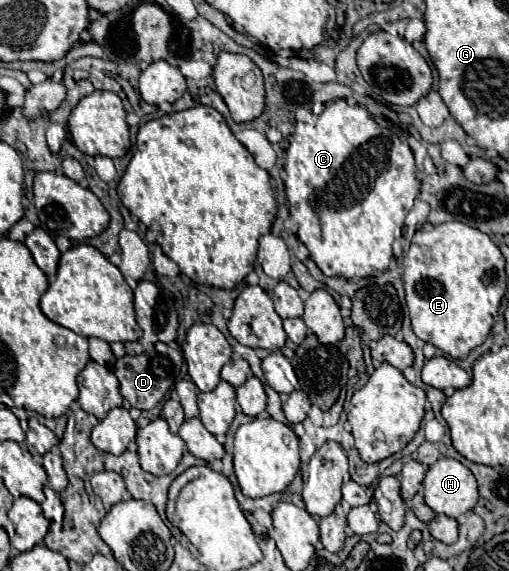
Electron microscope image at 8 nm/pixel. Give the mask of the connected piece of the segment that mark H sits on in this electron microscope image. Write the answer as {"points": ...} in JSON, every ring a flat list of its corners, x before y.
{"points":[[442,457,422,481,424,501,436,515,458,519,472,511,478,501,478,485,474,475,456,459]]}

